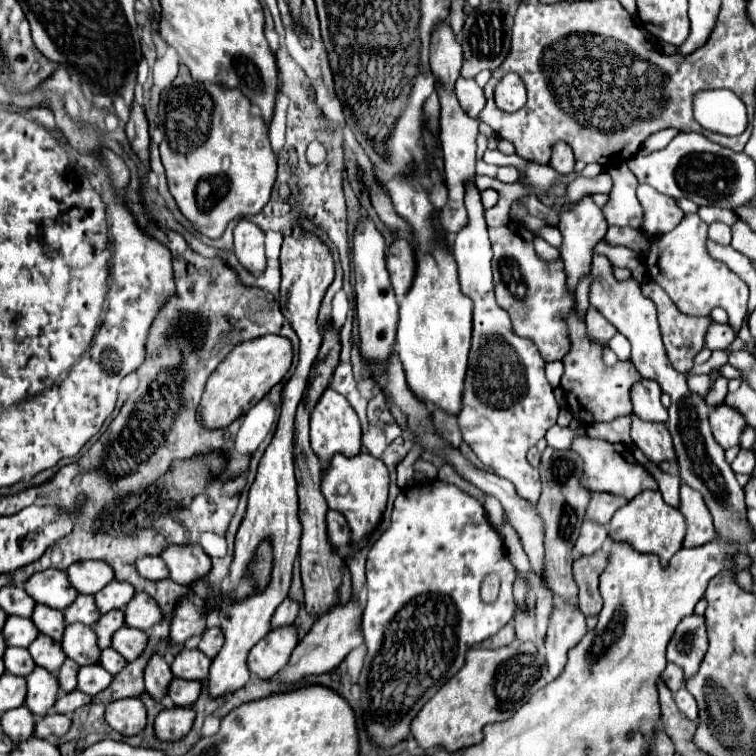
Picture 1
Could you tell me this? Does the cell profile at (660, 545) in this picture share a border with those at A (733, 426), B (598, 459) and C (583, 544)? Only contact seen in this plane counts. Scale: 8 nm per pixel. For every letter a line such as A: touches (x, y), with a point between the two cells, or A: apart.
A: apart
B: touches (641, 492)
C: touches (608, 534)

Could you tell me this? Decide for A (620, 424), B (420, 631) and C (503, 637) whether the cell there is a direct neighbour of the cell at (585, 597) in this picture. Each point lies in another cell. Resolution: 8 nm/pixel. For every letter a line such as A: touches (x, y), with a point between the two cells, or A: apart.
A: apart
B: apart
C: apart

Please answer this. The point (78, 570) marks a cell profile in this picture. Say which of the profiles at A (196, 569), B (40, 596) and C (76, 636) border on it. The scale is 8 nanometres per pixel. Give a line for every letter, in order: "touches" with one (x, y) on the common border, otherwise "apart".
A: apart
B: touches (71, 582)
C: apart

